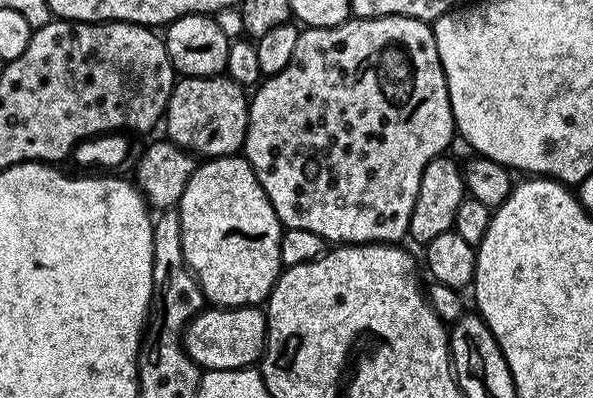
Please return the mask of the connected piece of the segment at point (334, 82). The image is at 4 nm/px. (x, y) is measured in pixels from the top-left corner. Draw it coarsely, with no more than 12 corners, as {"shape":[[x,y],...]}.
{"shape":[[432,28],[301,29],[243,156],[285,229],[397,243],[455,137]]}

